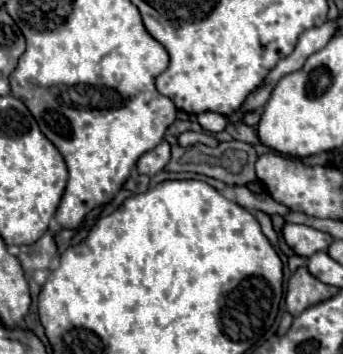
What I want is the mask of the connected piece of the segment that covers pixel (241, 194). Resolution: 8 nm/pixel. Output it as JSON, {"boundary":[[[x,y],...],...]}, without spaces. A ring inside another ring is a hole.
{"boundary":[[[241,186],[241,188],[235,188],[235,194],[237,194],[237,202],[247,208],[251,214],[257,214],[257,212],[265,212],[269,216],[273,214],[279,214],[279,216],[287,216],[291,214],[291,210],[287,206],[283,206],[281,202],[275,202],[267,192],[261,192],[261,194],[255,194],[251,192],[247,186]]]}

